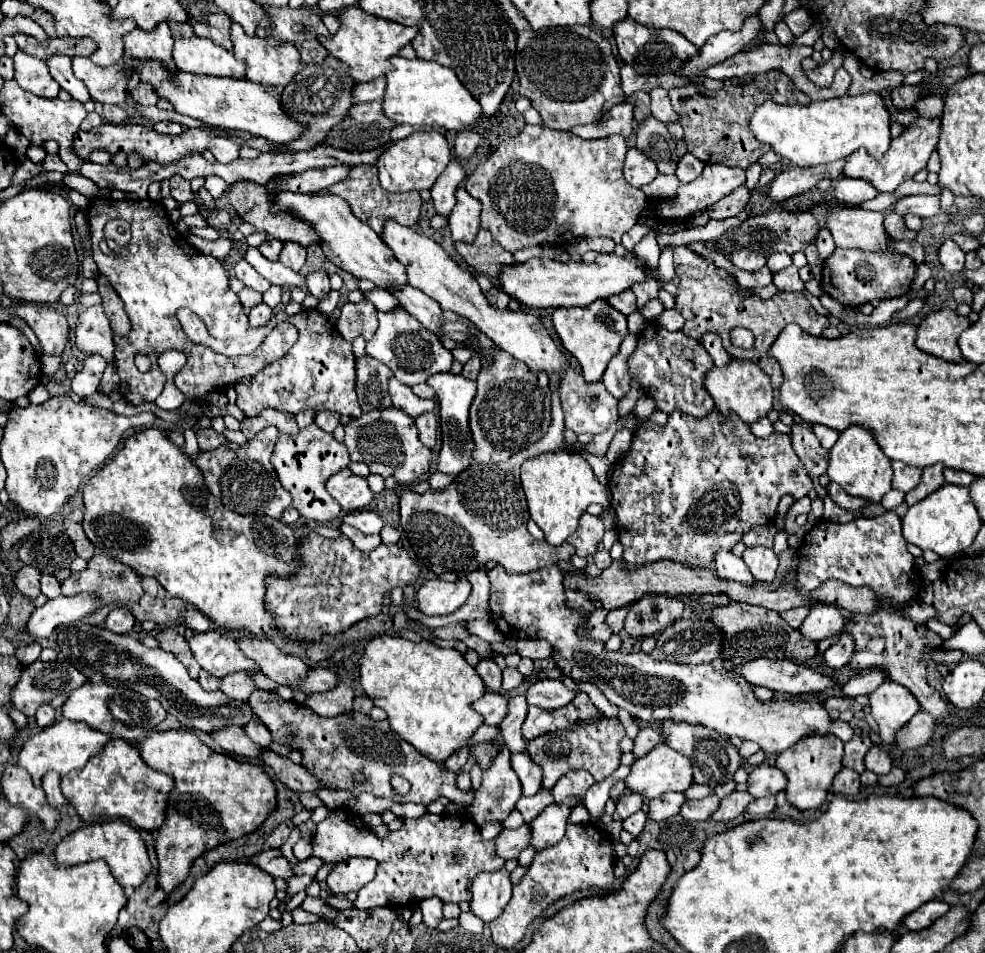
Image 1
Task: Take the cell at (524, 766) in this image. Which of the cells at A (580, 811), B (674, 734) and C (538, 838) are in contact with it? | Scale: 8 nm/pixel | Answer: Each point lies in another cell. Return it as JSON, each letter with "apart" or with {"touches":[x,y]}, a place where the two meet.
{"A":"apart","B":"apart","C":"apart"}

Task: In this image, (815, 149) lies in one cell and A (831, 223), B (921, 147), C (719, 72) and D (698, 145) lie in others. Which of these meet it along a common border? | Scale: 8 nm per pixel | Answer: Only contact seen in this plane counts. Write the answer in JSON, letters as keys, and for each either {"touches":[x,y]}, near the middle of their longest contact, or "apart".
{"A":"apart","B":{"touches":[869,152]},"C":{"touches":[829,98]},"D":{"touches":[762,103]}}

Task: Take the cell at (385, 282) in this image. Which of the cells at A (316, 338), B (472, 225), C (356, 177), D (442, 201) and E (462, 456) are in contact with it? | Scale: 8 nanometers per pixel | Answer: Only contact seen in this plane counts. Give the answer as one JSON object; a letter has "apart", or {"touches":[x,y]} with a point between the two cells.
{"A":"apart","B":"apart","C":{"touches":[353,212]},"D":"apart","E":"apart"}

